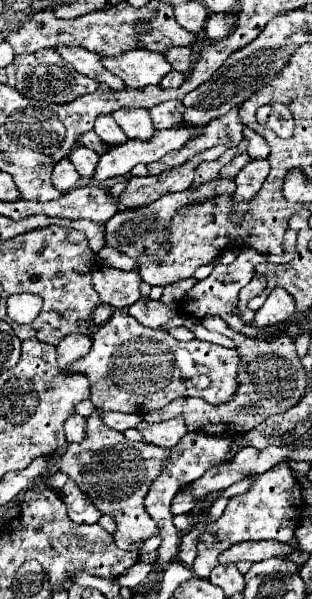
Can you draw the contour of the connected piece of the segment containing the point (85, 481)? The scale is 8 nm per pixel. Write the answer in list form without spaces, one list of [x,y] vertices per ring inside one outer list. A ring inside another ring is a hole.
[[[97,408],[87,418],[87,440],[81,444],[69,444],[67,452],[61,456],[59,470],[75,482],[83,494],[99,508],[99,512],[109,514],[115,518],[115,544],[121,550],[133,550],[131,542],[141,542],[157,534],[157,524],[151,522],[143,502],[151,482],[163,472],[163,466],[169,458],[169,450],[161,446],[151,446],[149,442],[131,442],[117,432],[103,424],[101,410]]]

